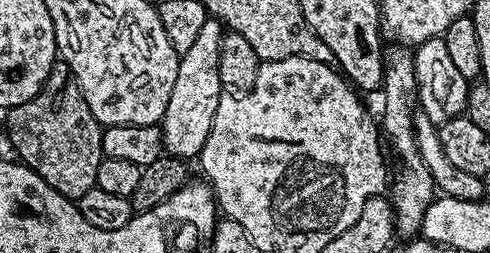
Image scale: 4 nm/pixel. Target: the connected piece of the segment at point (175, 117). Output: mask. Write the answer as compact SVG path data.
M208 17L207 22L201 27L197 40L193 40L187 50L182 51L177 80L173 80L173 92L169 92L169 104L163 113L161 129L163 131L163 149L168 155L184 160L198 159L199 153L205 148L205 140L209 140L209 128L213 128L213 116L217 116L219 97L224 94L219 75L219 52L225 37L225 27L218 18Z

